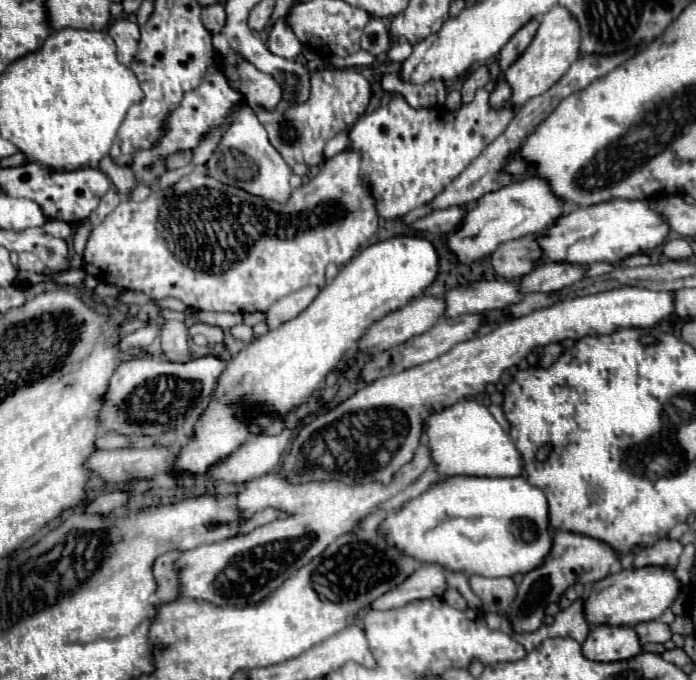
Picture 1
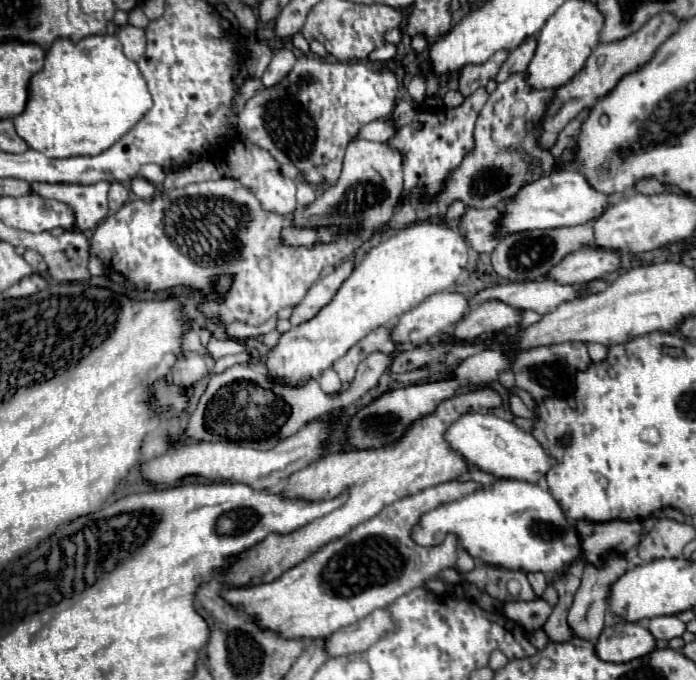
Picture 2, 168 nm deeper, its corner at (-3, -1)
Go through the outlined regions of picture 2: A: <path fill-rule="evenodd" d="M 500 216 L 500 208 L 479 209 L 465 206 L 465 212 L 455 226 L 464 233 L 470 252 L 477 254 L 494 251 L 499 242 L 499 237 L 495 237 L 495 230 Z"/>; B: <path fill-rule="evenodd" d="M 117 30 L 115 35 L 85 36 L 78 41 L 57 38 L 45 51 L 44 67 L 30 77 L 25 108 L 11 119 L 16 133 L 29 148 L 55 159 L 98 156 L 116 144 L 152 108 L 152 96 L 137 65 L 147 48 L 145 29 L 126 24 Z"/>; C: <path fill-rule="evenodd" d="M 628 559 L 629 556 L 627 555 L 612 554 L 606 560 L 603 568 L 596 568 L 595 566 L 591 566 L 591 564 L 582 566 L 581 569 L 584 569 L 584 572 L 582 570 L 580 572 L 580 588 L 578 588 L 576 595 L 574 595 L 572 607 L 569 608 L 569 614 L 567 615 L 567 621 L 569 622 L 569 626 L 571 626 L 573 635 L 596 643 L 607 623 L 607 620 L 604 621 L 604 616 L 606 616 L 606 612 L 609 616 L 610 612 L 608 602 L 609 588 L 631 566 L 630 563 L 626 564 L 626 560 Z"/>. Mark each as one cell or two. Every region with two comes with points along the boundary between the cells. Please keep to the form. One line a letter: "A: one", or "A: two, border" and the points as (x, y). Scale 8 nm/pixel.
A: one
B: two, border (115, 34), (115, 37), (121, 44), (123, 53), (136, 62)
C: one

